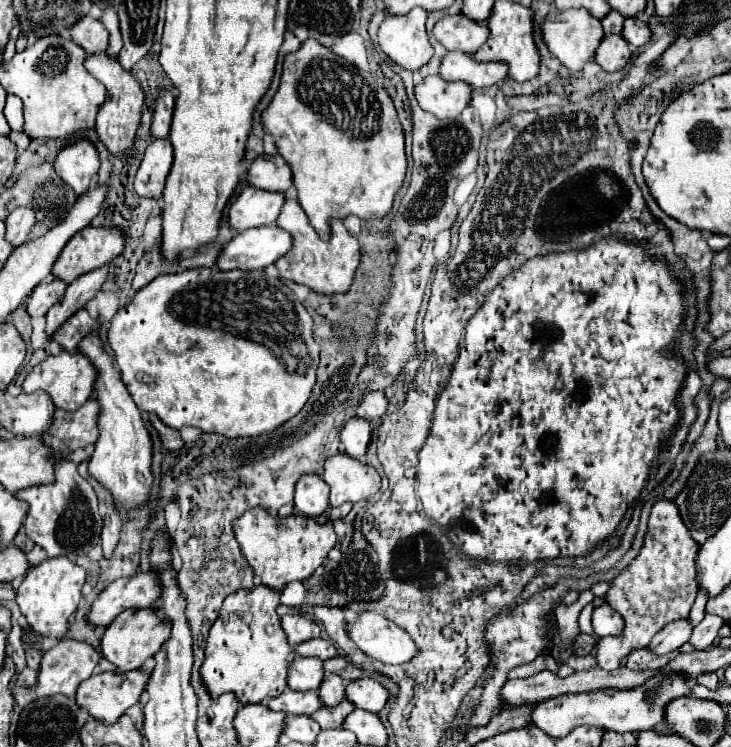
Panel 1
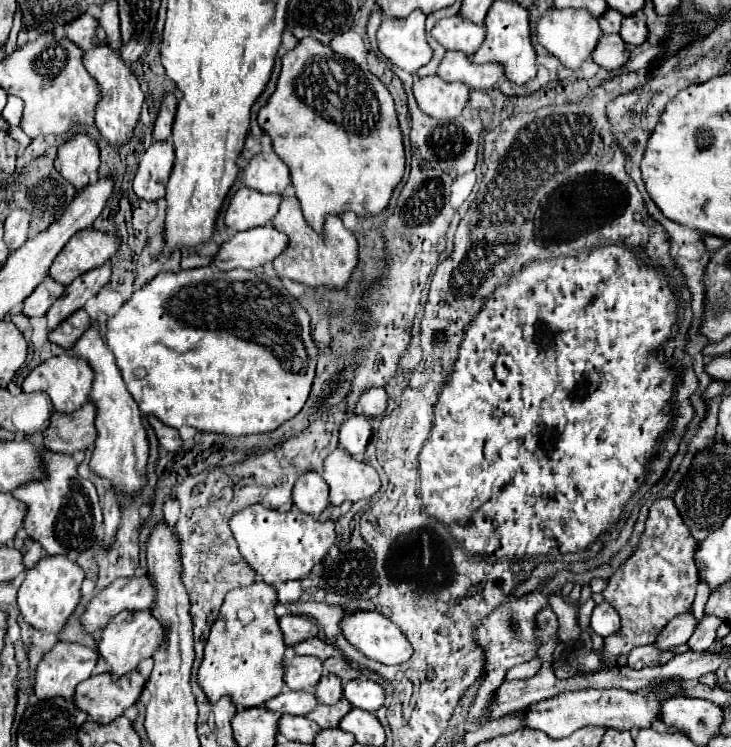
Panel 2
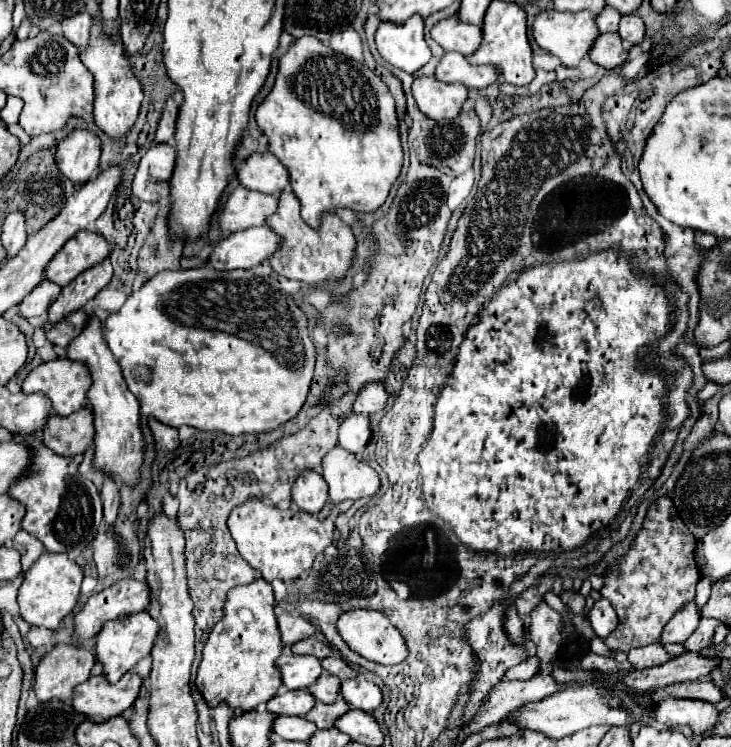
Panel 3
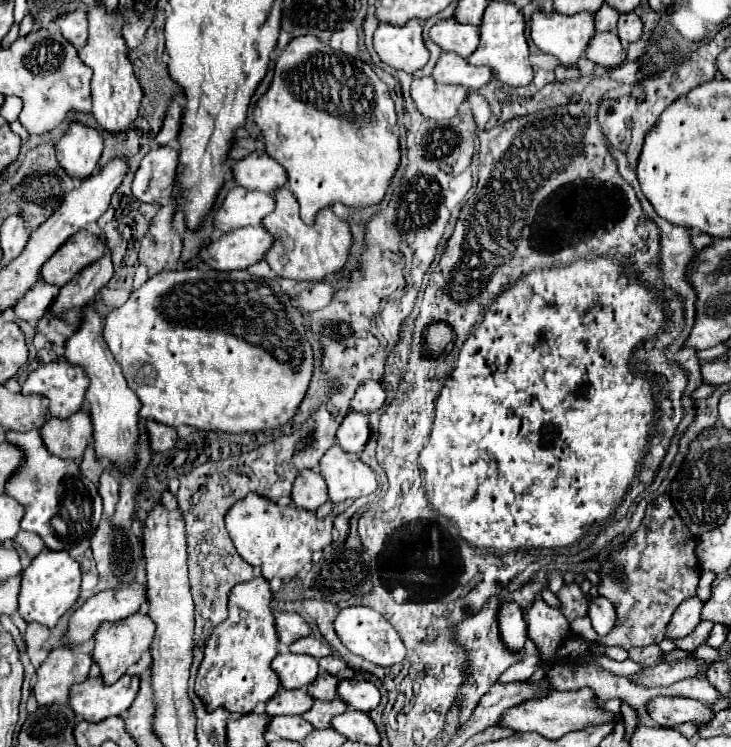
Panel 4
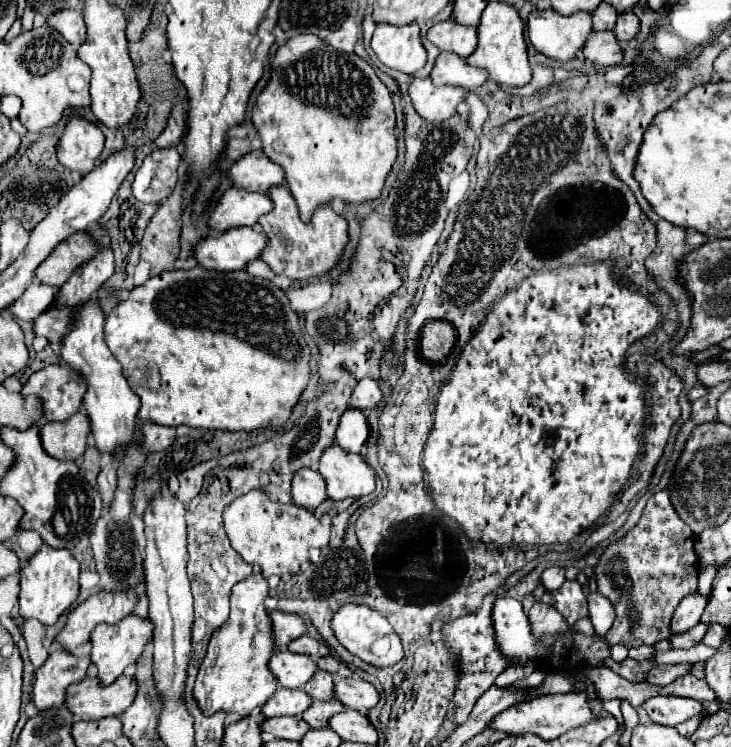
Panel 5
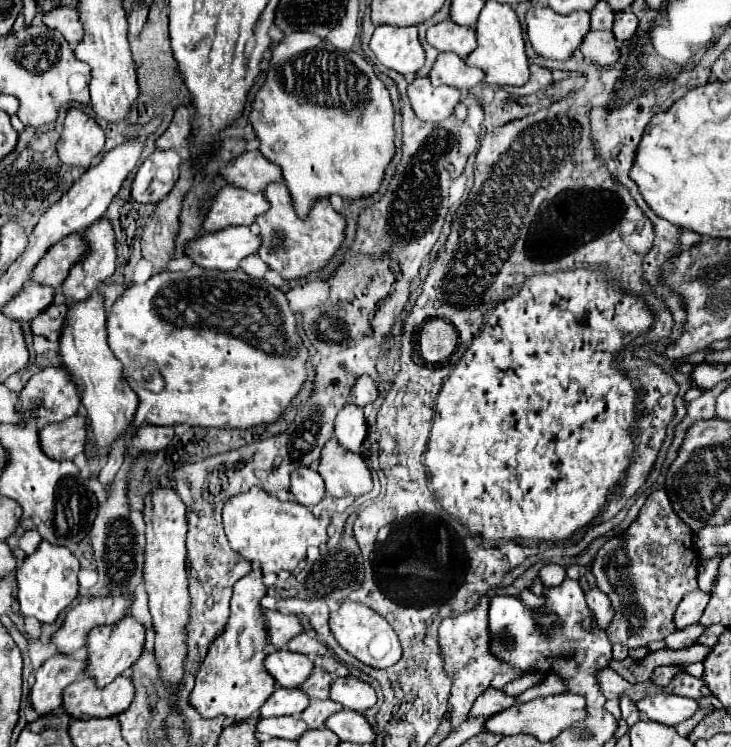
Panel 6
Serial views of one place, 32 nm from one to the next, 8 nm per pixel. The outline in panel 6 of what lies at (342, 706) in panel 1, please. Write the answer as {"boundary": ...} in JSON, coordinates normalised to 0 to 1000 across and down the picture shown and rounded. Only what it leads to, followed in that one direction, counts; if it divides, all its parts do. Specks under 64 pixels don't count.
{"boundary":[[[424,937],[421,948],[410,956],[410,961],[421,969],[421,975],[440,975],[446,961],[457,953],[465,953],[468,945],[460,945],[454,937]]]}

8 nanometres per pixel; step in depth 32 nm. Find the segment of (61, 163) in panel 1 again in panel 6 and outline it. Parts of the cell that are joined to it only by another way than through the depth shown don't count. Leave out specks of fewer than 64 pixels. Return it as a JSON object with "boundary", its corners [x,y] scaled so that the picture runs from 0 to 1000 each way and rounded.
{"boundary":[[[93,145],[85,182],[79,190],[79,209],[88,220],[109,228],[123,225],[123,214],[142,198],[142,177],[131,161],[107,145]]]}

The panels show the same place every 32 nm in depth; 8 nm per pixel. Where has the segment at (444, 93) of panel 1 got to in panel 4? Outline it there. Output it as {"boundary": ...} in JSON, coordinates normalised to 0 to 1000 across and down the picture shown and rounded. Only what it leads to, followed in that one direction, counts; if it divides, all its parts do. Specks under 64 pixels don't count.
{"boundary":[[[583,102],[566,104],[561,129],[577,155],[588,161],[613,161],[624,155],[627,142],[640,129],[640,120],[635,120],[632,115],[596,112],[588,102]]]}

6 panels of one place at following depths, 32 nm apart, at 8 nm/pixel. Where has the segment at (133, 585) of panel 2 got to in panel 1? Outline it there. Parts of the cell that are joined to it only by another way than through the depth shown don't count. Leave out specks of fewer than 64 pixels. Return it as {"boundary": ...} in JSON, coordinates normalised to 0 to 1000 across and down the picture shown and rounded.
{"boundary":[[[183,768],[178,774],[156,776],[126,806],[118,830],[129,841],[145,841],[172,814],[208,814],[219,798],[213,768]]]}

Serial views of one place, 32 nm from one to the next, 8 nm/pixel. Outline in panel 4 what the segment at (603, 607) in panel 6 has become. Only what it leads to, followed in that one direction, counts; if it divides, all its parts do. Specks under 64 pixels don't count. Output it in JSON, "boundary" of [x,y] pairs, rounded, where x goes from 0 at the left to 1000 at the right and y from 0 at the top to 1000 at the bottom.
{"boundary":[[[818,798],[818,801],[810,801],[807,803],[807,811],[804,811],[804,825],[810,830],[810,838],[815,843],[818,851],[829,851],[832,843],[837,843],[840,833],[843,833],[843,819],[840,819],[840,811]]]}

